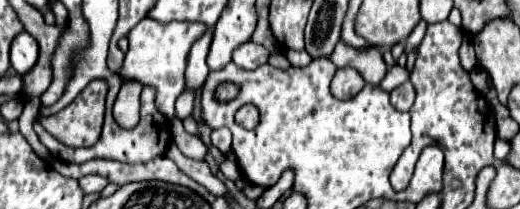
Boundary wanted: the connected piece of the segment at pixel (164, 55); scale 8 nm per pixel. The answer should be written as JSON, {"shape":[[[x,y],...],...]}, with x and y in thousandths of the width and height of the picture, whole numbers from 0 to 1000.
{"shape":[[[279,86],[244,163],[248,239],[225,354],[233,364],[237,392],[260,383],[267,402],[294,411],[298,507],[313,555],[321,555],[321,574],[337,565],[337,478],[356,421],[356,316],[360,316],[360,258],[367,239],[367,211],[390,163],[394,134],[398,134],[394,115],[367,115],[367,105],[306,115],[290,86]]]}

